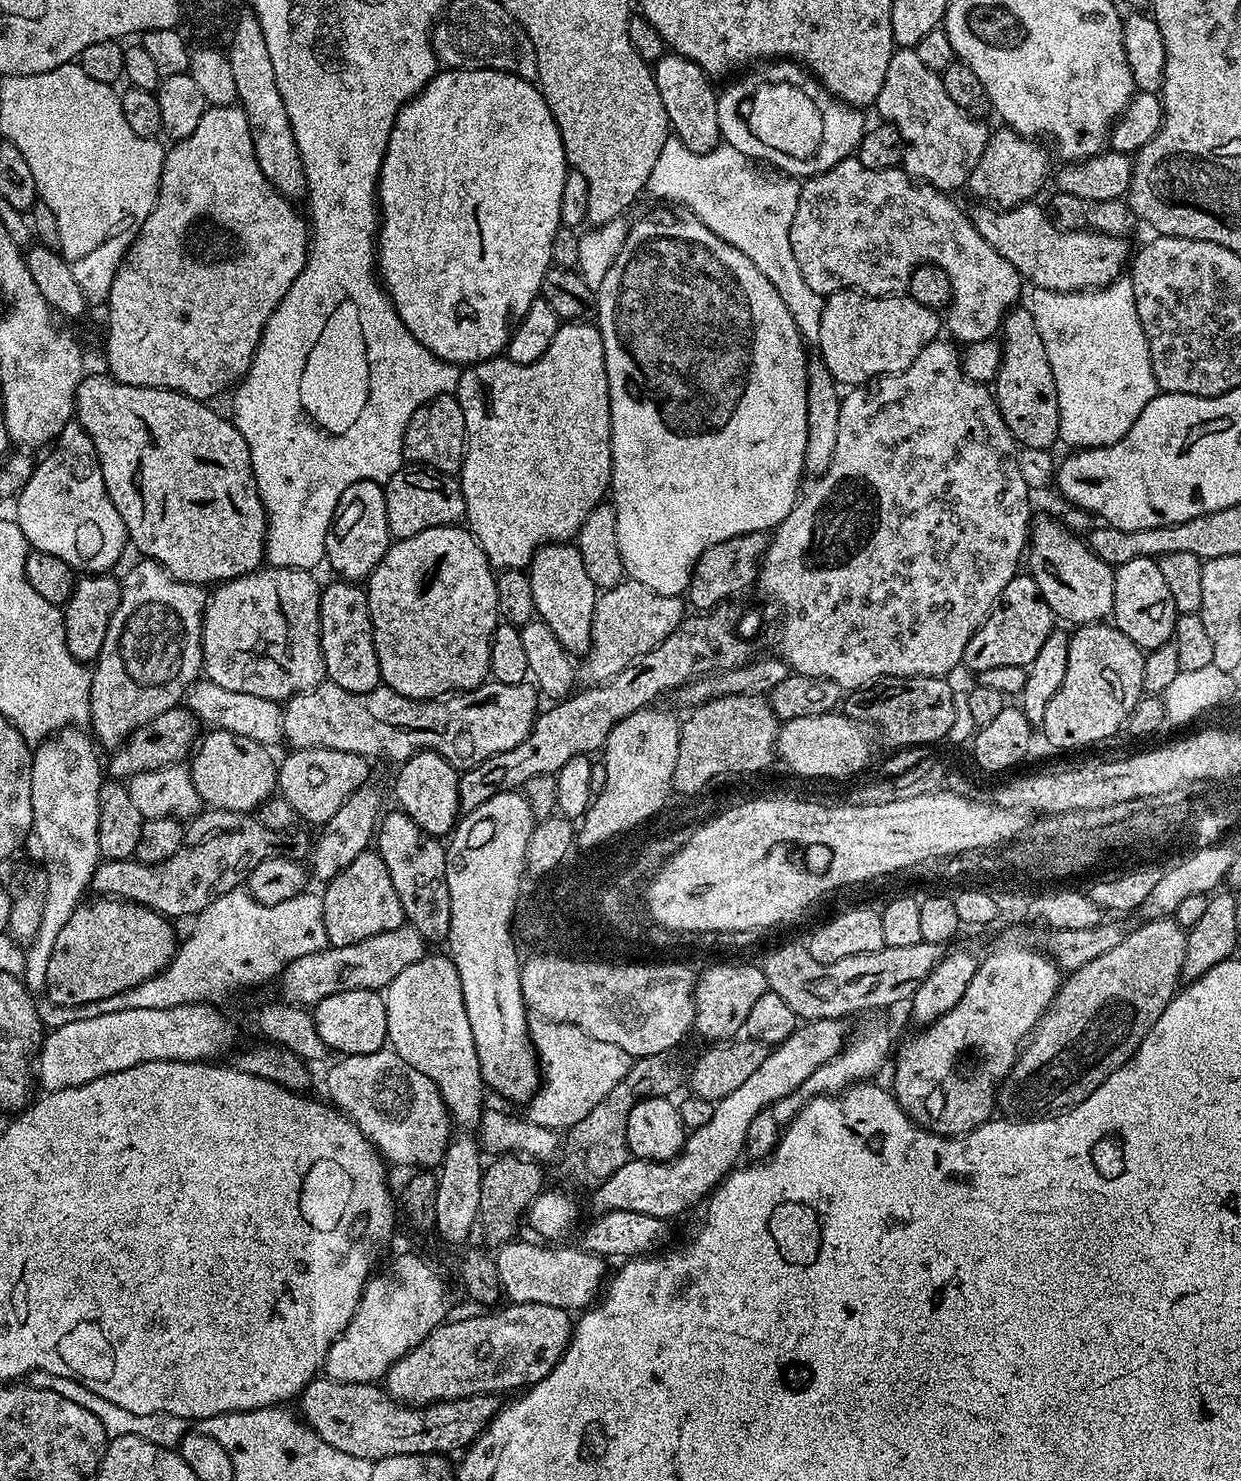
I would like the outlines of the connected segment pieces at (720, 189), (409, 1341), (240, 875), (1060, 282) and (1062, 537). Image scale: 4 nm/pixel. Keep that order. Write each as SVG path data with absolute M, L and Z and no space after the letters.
M669 138L666 146L662 146L662 154L658 154L658 162L654 162L654 170L650 170L646 192L660 200L669 200L672 203L669 205L679 206L697 216L710 230L714 230L714 234L718 234L718 238L742 250L742 254L746 254L746 258L750 258L750 262L770 278L774 290L782 294L782 302L786 302L786 310L790 310L804 340L815 342L822 322L824 297L806 286L806 278L802 278L802 270L798 270L798 262L794 259L794 250L790 250L790 222L794 222L794 210L798 210L801 181L796 178L770 180L759 176L751 167L748 157L729 144L721 142L708 153L695 153L677 138Z
M400 1256L385 1272L379 1272L364 1283L354 1318L326 1354L322 1372L329 1380L351 1384L379 1381L395 1360L414 1350L449 1315L444 1284L422 1257Z
M204 810L185 827L184 841L174 858L157 864L142 864L135 858L104 860L98 864L90 888L97 897L133 900L162 916L195 918L210 902L241 887L258 862L266 862L266 858L303 861L310 851L310 839L300 831L269 830L246 812Z
M1029 202L1020 204L1017 208L1005 208L1003 210L995 206L980 206L977 212L971 213L972 224L982 234L1006 262L1013 264L1021 277L1028 280L1036 288L1045 288L1055 292L1086 292L1093 288L1105 288L1115 280L1121 279L1123 270L1130 260L1127 239L1124 236L1112 236L1109 232L1099 230L1065 230L1047 211L1039 208L1039 203Z
M1037 515L1030 525L1026 545L1026 572L1034 578L1053 617L1069 620L1072 626L1104 622L1111 617L1114 606L1113 565L1102 562L1098 554L1089 550L1068 528L1063 528L1048 516Z

